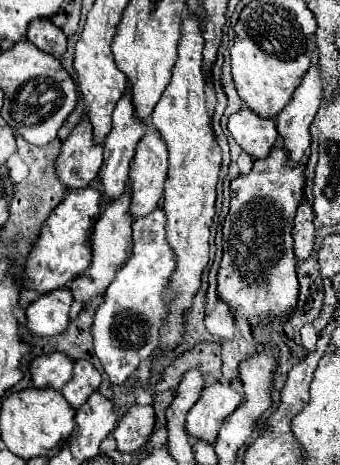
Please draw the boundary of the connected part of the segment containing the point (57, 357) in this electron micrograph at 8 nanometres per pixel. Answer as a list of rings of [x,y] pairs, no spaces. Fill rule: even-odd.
[[[51,352],[51,354],[37,356],[29,362],[31,384],[35,388],[61,390],[71,378],[71,364],[73,360],[65,356],[63,352]]]

